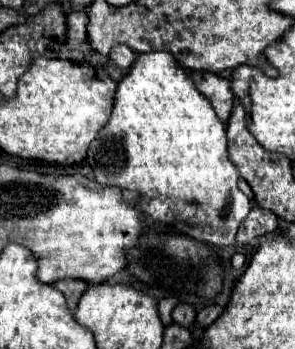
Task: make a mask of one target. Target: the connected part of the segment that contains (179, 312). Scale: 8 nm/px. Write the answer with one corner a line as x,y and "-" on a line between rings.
178,304
174,310
172,310
172,320
184,328
190,328
196,320
196,310
190,306
190,304

